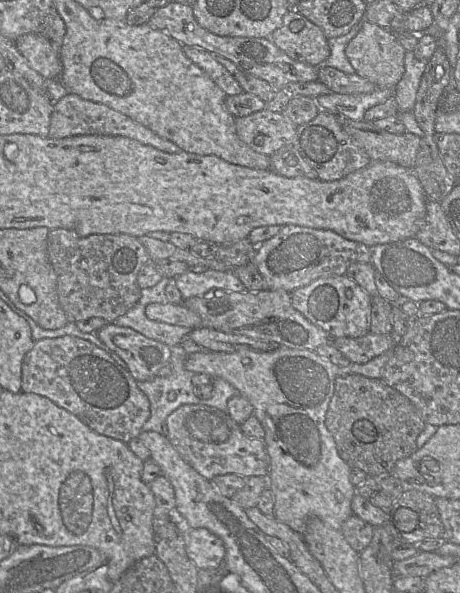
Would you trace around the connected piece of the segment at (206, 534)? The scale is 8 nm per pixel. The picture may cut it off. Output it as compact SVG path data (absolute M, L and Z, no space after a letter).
M183 528L188 557L198 569L215 568L224 560L226 550L220 537L206 528Z

